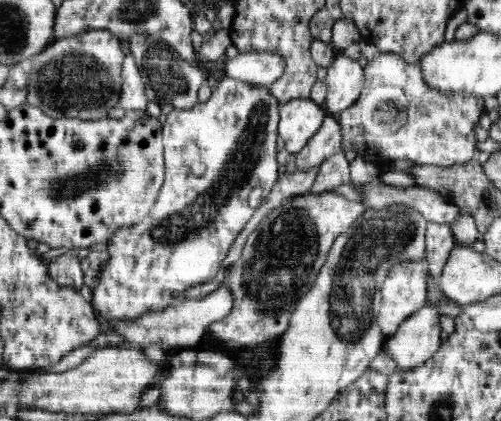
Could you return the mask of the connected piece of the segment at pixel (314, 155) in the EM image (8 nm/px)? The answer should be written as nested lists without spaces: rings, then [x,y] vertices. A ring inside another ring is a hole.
[[[326,116],[318,132],[308,140],[295,156],[298,171],[320,167],[322,162],[341,150],[341,126],[337,116]]]

